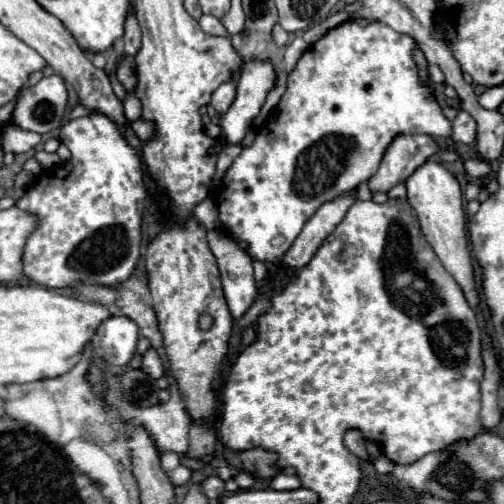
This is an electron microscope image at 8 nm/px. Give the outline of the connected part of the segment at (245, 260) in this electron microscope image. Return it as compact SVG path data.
M209 231L207 241L213 255L217 257L225 299L231 309L231 315L239 319L253 305L257 297L251 259L229 235L221 231Z

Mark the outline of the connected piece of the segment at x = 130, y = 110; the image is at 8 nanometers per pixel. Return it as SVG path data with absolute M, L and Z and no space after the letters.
M129 91L129 93L125 95L123 105L125 105L125 117L127 117L131 123L141 117L141 103L139 103L139 99L137 99L137 95L135 95L133 91Z

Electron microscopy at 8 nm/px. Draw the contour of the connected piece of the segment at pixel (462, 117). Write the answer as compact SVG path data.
M459 111L455 121L453 121L453 135L451 135L451 139L457 141L457 143L471 145L475 141L475 133L477 133L475 119L471 119L471 115L467 115L467 111Z

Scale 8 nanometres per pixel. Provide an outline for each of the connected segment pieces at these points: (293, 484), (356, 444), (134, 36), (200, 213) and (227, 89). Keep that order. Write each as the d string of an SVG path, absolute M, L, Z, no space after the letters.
M277 473L277 477L271 479L271 485L269 489L275 489L275 491L291 491L291 489L299 489L301 487L301 481L297 475L285 475L285 473Z
M350 429L345 433L343 442L345 447L355 453L359 459L367 459L367 451L365 447L365 439L360 431L356 429Z
M129 15L125 21L125 35L123 35L123 53L127 59L133 59L139 51L141 43L141 29L135 15Z
M210 196L195 207L194 215L207 230L223 228L218 219L217 205Z
M227 81L227 83L219 85L219 87L213 91L209 105L213 105L213 109L215 109L217 113L225 113L225 111L229 109L229 105L233 103L233 99L235 99L235 83Z

